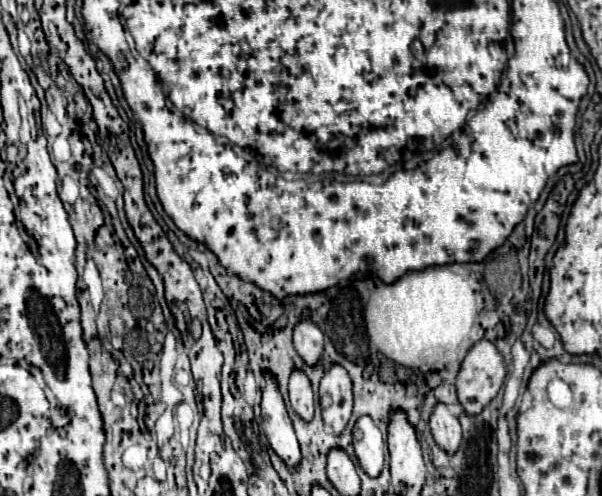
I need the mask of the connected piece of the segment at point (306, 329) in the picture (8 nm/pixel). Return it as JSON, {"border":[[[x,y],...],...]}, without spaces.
{"border":[[[298,321],[294,327],[294,349],[298,355],[308,363],[314,365],[322,357],[322,345],[324,337],[318,325],[312,325],[312,321]]]}

